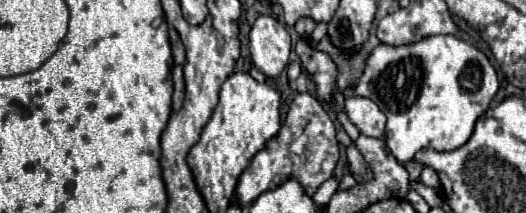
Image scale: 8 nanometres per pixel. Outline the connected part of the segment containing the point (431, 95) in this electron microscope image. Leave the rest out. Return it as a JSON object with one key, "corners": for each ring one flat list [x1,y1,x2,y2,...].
{"corners":[[435,35,407,47,393,47,385,43,377,45,371,57,367,59,363,75,355,87,355,95,369,97,385,113,385,143,399,163,411,163,415,155,425,149,453,151,465,145,473,135,479,115,489,109,489,103,497,91,499,79,485,53,481,53,471,43,457,39,455,35]]}

